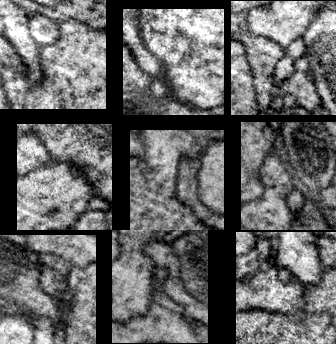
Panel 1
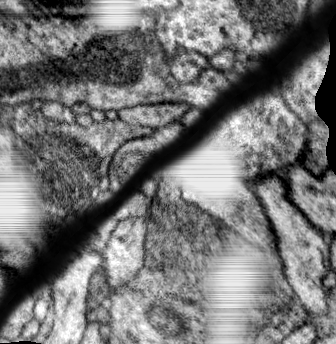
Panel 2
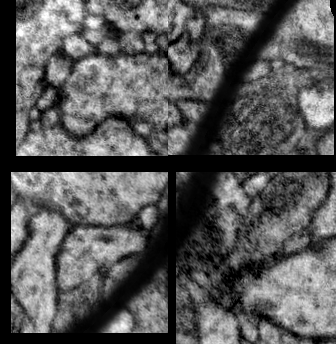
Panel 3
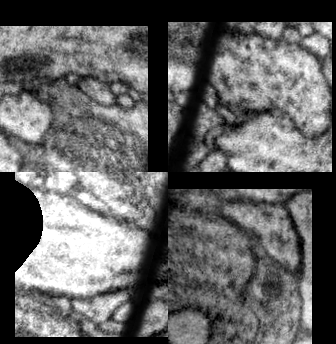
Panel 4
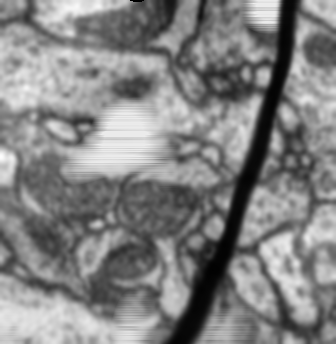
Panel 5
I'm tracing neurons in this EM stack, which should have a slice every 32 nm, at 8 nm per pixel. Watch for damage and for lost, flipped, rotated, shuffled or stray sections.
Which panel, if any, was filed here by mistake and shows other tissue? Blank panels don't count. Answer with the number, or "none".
1

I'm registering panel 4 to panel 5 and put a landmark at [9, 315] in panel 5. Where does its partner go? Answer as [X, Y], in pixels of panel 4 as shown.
[65, 237]

